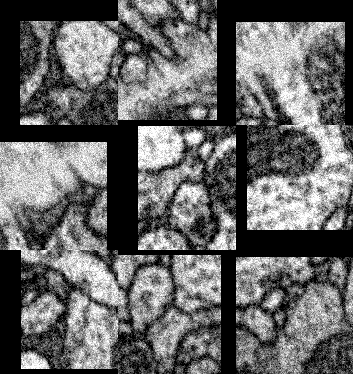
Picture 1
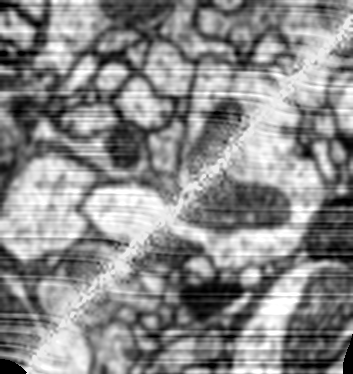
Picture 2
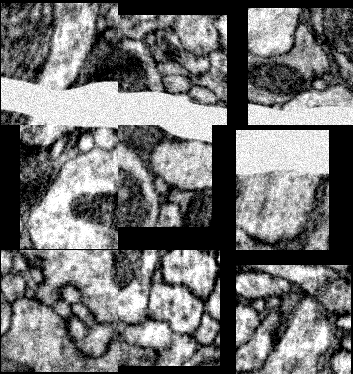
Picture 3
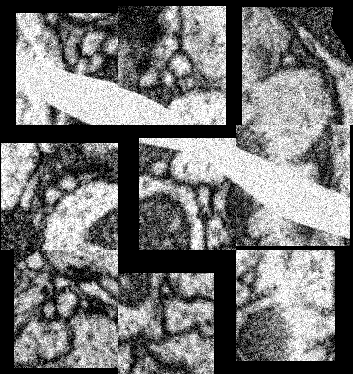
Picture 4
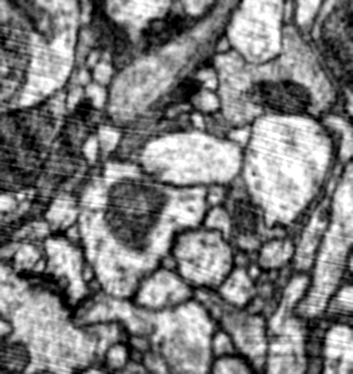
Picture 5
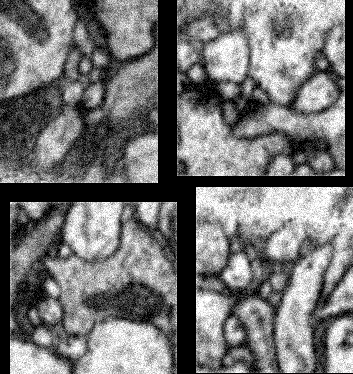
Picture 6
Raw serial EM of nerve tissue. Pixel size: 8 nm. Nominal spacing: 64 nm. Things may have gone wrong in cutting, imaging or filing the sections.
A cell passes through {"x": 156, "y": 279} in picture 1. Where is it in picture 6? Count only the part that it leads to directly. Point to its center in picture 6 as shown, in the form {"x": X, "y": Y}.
{"x": 319, "y": 93}

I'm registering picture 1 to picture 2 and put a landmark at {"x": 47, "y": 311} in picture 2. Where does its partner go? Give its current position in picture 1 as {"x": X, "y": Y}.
{"x": 55, "y": 75}

